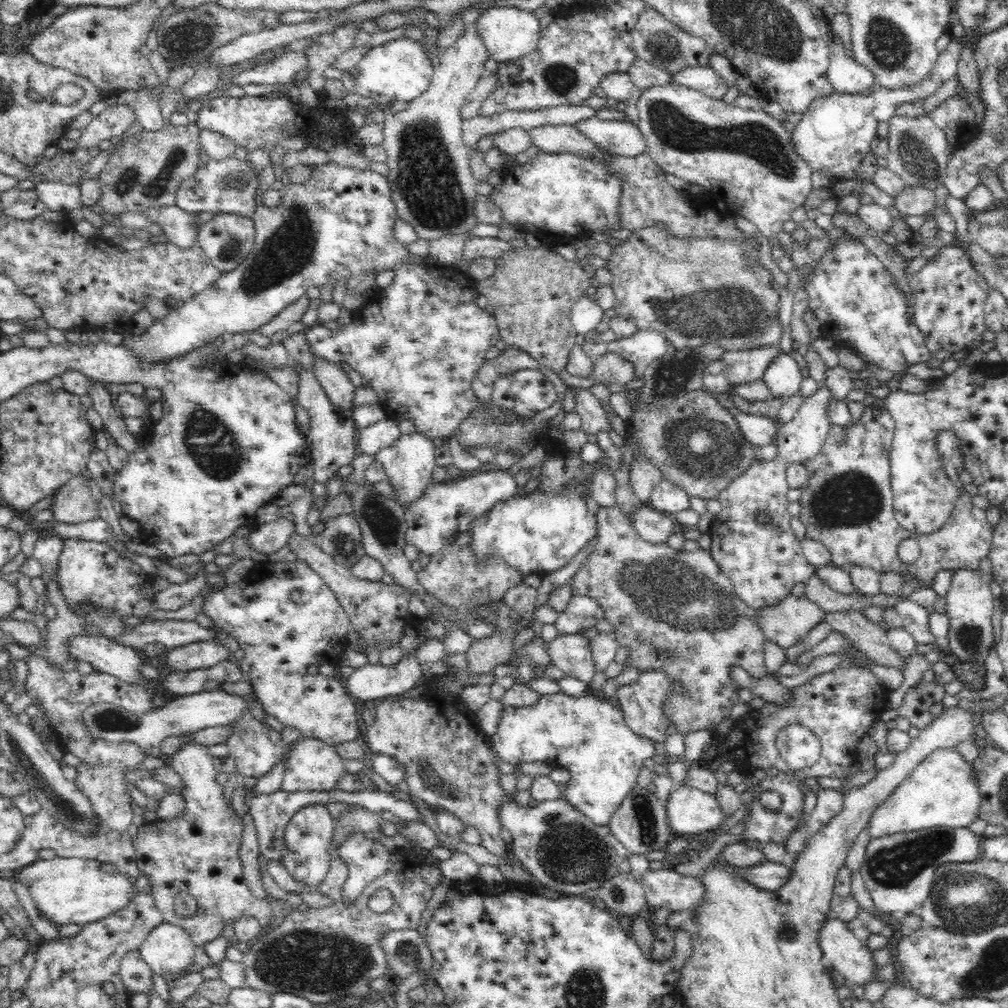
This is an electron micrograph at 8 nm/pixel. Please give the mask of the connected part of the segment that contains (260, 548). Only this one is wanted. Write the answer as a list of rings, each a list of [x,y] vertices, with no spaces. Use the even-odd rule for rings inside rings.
[[[283,517],[276,522],[256,525],[256,528],[246,536],[245,541],[252,552],[269,555],[285,545],[292,531],[294,531],[294,524]]]

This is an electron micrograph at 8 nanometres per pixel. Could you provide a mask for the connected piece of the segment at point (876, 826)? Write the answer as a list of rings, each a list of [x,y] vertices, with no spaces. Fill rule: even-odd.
[[[956,748],[936,750],[872,812],[867,825],[868,838],[882,839],[936,827],[966,828],[979,817],[980,799],[972,765],[958,755]]]

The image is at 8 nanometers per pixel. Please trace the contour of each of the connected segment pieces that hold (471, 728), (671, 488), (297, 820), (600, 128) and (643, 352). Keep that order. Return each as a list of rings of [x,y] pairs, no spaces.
[[[438,678],[427,683],[428,692],[418,700],[400,700],[400,710],[390,710],[390,699],[375,701],[370,704],[375,721],[365,730],[364,744],[371,753],[380,753],[402,761],[408,769],[406,782],[410,788],[412,798],[425,806],[444,808],[454,814],[464,827],[472,826],[477,830],[479,845],[484,847],[491,855],[505,859],[510,856],[508,845],[500,837],[500,821],[498,821],[498,808],[501,800],[506,797],[498,785],[500,774],[492,764],[492,757],[488,746],[490,737],[478,725],[476,714],[469,710],[458,695],[449,695],[437,687]]]
[[[662,478],[652,490],[646,504],[662,513],[673,513],[686,510],[690,506],[690,498],[680,486],[673,484],[668,478]]]
[[[312,804],[300,808],[286,823],[284,828],[284,847],[286,852],[280,856],[281,864],[298,885],[311,889],[318,889],[330,872],[333,859],[333,841],[335,834],[334,820],[324,807],[324,804]]]
[[[594,115],[581,118],[573,124],[573,127],[611,153],[634,156],[647,152],[639,128],[628,121],[600,119]]]
[[[646,328],[646,330],[636,330],[634,334],[624,338],[616,338],[606,346],[608,352],[618,354],[634,366],[636,369],[634,381],[640,381],[644,377],[645,369],[654,360],[666,354],[669,343],[660,331]]]

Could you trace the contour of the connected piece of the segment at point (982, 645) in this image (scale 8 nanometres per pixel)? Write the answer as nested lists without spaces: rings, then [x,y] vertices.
[[[958,569],[954,571],[953,581],[945,595],[948,617],[947,637],[944,643],[948,643],[950,652],[966,663],[984,665],[994,642],[994,630],[992,629],[994,596],[989,584],[982,581],[982,572],[972,569]]]

